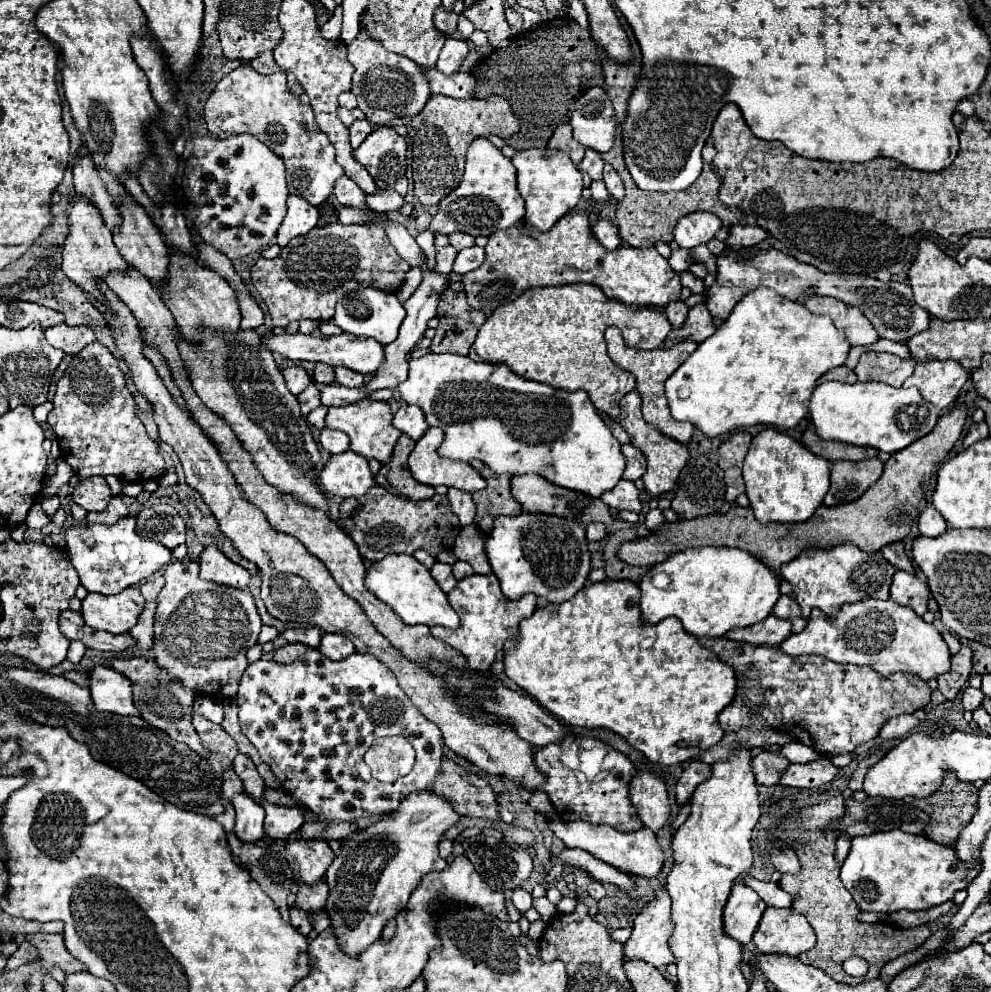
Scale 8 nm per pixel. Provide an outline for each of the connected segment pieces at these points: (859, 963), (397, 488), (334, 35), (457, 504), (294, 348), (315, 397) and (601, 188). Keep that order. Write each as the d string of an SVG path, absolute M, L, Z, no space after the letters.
M851 957L843 965L849 975L865 975L867 973L867 961L861 957Z
M401 435L395 449L393 449L391 461L381 465L379 473L375 475L375 481L377 481L377 485L385 487L387 491L391 491L395 495L403 495L413 501L429 499L435 495L435 489L431 485L417 483L411 477L409 467L407 467L407 457L413 451L413 447L415 447L415 441L409 439L407 435Z
M339 7L335 9L335 15L325 25L321 25L321 35L325 39L339 39L341 35L341 9Z
M451 487L447 491L447 497L449 497L449 505L451 505L453 513L459 517L459 523L463 527L473 523L473 519L475 519L475 503L471 499L471 493L465 493L465 491L459 491L459 489Z
M295 333L295 335L263 335L261 343L265 347L269 347L271 353L279 353L287 359L295 359L295 361L321 361L321 363L329 363L331 367L343 365L349 367L357 373L363 375L373 375L377 371L377 367L383 365L385 353L383 353L383 345L379 345L375 339L365 339L365 337L353 337L349 333L341 333L337 337L313 337L313 335L303 335L303 333Z
M311 383L303 393L299 393L299 395L297 395L299 405L301 405L301 413L303 413L303 415L309 415L315 407L319 407L319 405L321 405L319 395L321 395L321 391L319 391L319 389L317 389L317 385L313 385L313 383Z
M593 181L591 183L591 195L593 195L593 199L597 203L603 203L603 201L611 199L611 195L609 195L609 191L607 191L607 187L605 187L603 181Z

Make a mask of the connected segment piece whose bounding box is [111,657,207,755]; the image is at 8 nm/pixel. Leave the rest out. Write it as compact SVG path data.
M131 657L131 659L115 659L111 663L113 669L117 669L119 673L123 673L127 679L131 679L133 683L133 699L135 705L141 711L141 717L151 723L153 727L163 729L171 739L181 741L185 745L189 745L193 751L197 751L199 755L207 755L207 751L203 749L193 725L191 725L191 703L195 699L193 691L181 689L181 685L167 677L167 673L163 669L157 667L157 663L153 659L145 659L145 657Z

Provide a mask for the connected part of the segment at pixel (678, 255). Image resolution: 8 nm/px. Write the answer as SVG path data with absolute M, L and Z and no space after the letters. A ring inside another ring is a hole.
M675 249L671 251L671 257L669 257L669 263L671 263L671 269L681 273L685 269L689 269L695 261L691 259L691 251L683 251L683 249Z

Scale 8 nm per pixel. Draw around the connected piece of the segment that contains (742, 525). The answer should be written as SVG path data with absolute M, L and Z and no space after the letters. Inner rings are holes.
M955 403L947 413L943 413L931 433L923 439L911 443L903 451L897 451L885 461L883 475L875 485L871 485L857 501L837 505L837 507L817 507L815 515L803 523L759 523L751 507L733 505L725 515L707 515L697 519L681 519L677 523L665 523L655 529L651 535L635 539L621 545L619 559L629 565L659 565L671 553L699 547L737 547L747 553L753 553L759 561L767 563L769 569L779 571L781 565L793 561L807 549L829 549L843 543L853 543L865 553L879 553L881 547L889 543L903 541L913 523L921 513L921 505L927 499L929 481L939 467L939 463L953 449L955 441L961 437L963 425L967 419L967 407Z

